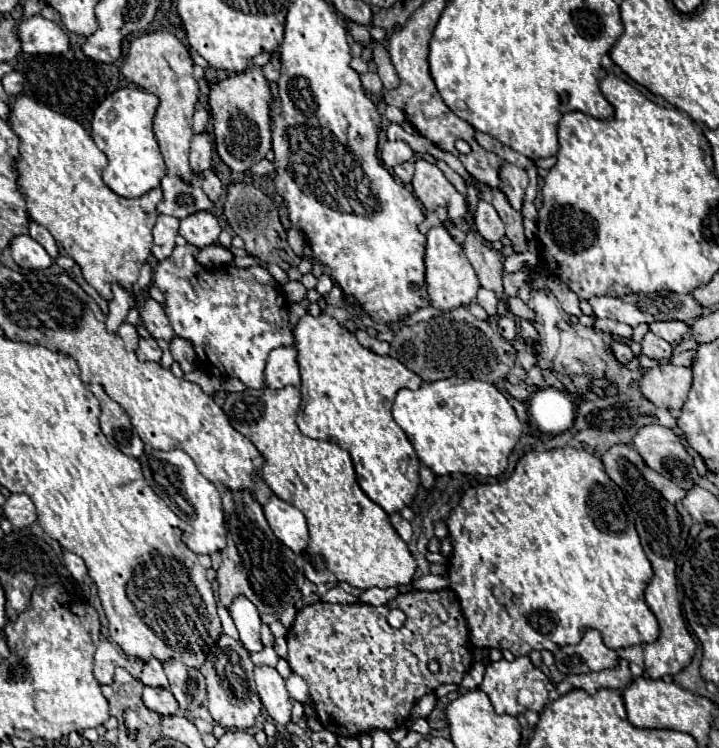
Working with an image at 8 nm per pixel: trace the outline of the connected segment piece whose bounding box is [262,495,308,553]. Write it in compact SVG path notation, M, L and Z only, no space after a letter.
M270 495L262 509L274 535L294 553L300 553L308 543L308 527L304 515L276 495Z

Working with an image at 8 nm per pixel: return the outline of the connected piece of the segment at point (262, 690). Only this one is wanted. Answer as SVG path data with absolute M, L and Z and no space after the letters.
M262 665L262 667L254 667L254 681L256 681L258 697L262 705L266 707L268 715L278 725L286 725L290 721L294 699L288 695L284 679L278 675L274 667Z

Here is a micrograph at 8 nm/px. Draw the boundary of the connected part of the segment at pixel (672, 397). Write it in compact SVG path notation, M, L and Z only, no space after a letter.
M660 363L658 367L642 371L642 379L638 383L642 397L668 411L678 411L684 405L690 385L692 371L672 363Z

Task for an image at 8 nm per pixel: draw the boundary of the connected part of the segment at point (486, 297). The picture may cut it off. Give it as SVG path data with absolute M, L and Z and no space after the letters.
M480 289L478 291L478 305L482 305L488 313L488 317L492 321L496 321L496 309L498 309L498 299L492 291L486 291L486 289Z

